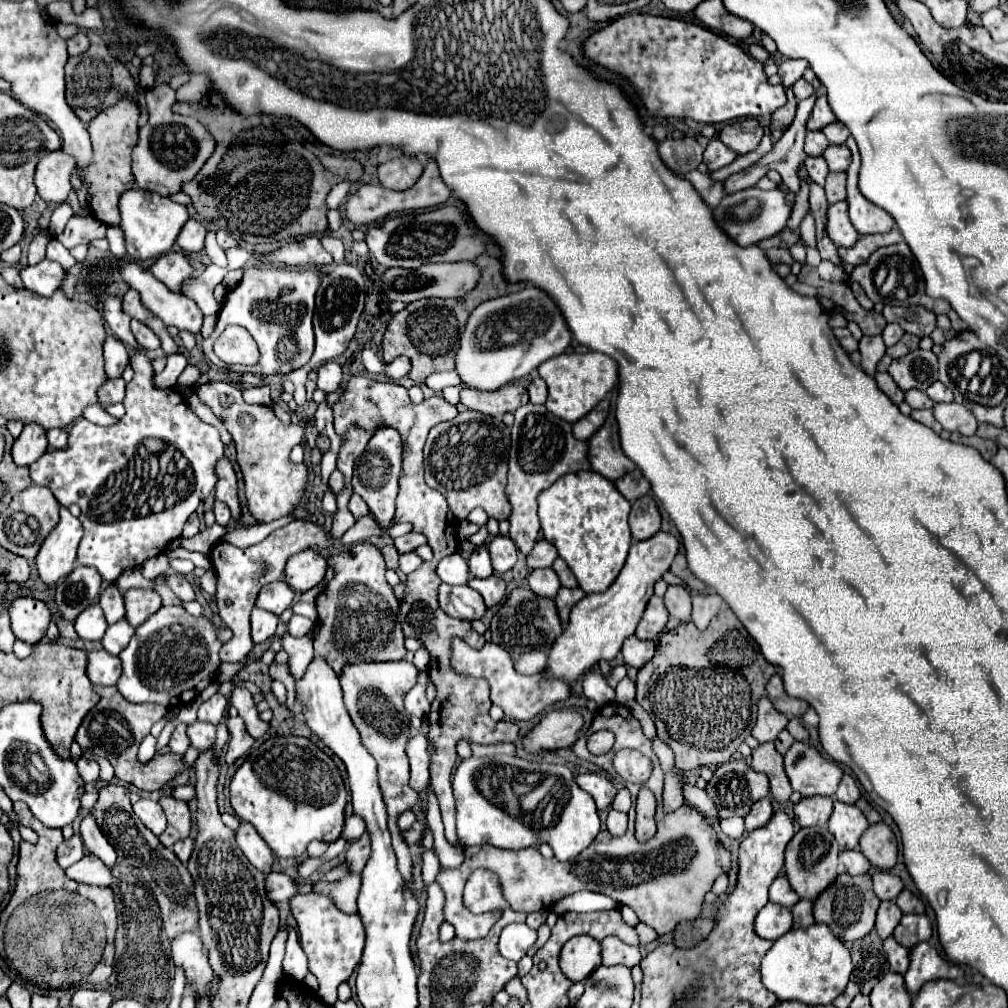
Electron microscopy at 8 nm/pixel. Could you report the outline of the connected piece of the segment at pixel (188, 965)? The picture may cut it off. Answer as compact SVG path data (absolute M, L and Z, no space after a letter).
M181 933L173 943L173 961L185 969L187 983L195 985L197 997L205 991L207 983L213 981L213 969L203 951L203 943L197 933Z

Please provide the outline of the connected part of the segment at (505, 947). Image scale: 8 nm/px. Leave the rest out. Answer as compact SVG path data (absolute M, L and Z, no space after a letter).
M513 923L501 931L499 939L499 953L505 959L519 961L527 955L527 949L537 941L537 931L531 929L527 923Z

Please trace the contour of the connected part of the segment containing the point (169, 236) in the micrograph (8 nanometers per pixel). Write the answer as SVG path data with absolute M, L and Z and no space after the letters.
M143 189L125 191L125 195L121 195L119 199L119 211L121 211L119 229L125 235L125 249L127 249L127 255L135 261L157 259L169 253L171 247L175 245L175 239L181 227L189 219L189 213L183 205L173 203L169 197L161 197L157 193L143 191Z

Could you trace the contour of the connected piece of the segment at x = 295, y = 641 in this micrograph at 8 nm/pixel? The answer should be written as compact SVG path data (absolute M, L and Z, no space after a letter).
M288 630L281 637L283 649L291 655L291 671L295 677L301 677L305 665L313 659L313 640L310 636L295 638Z

